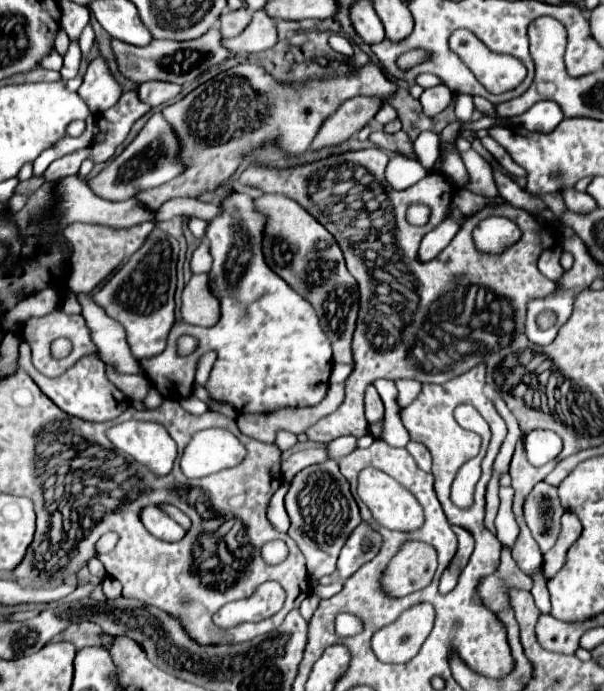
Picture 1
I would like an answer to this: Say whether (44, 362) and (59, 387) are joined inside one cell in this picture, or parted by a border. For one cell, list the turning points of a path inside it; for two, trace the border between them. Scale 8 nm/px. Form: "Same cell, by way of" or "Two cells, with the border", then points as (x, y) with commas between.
Two cells, with the border (22, 340), (25, 340), (30, 345), (33, 365), (46, 376), (54, 377), (66, 374), (73, 365), (76, 365), (79, 359), (97, 353)

